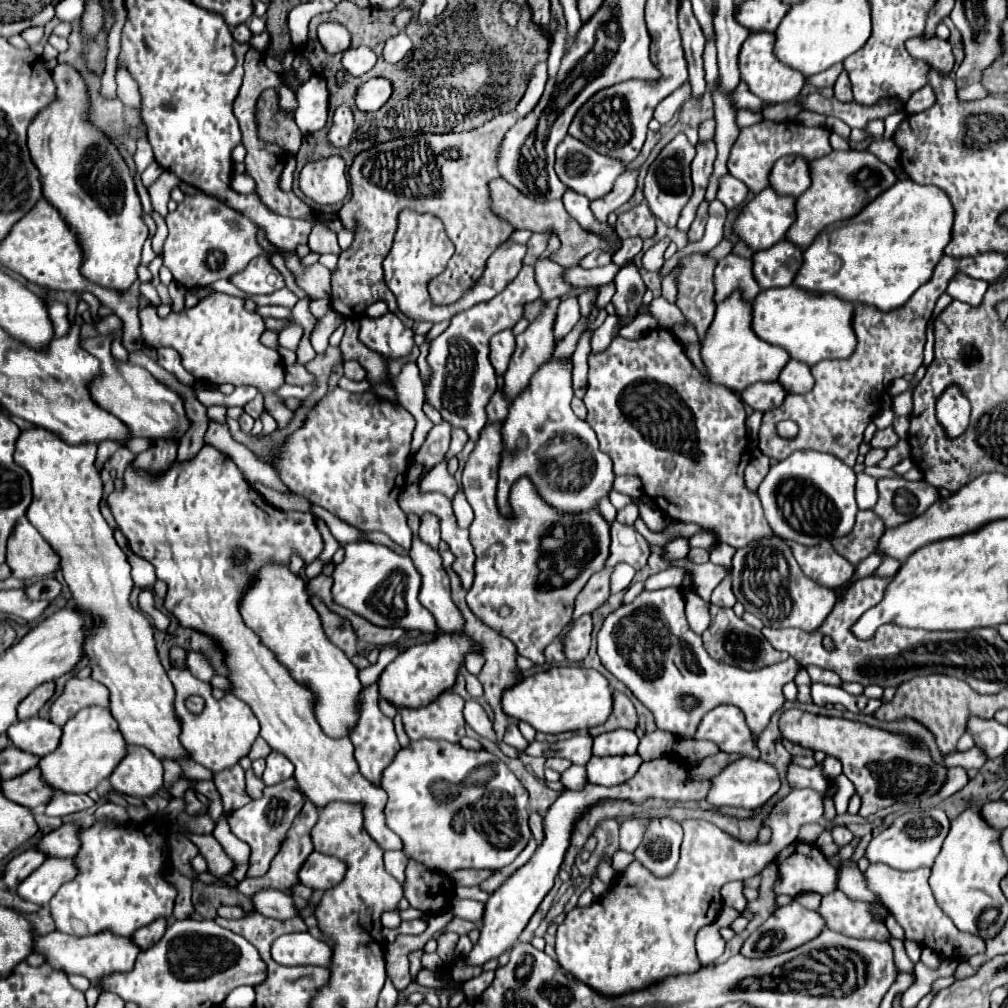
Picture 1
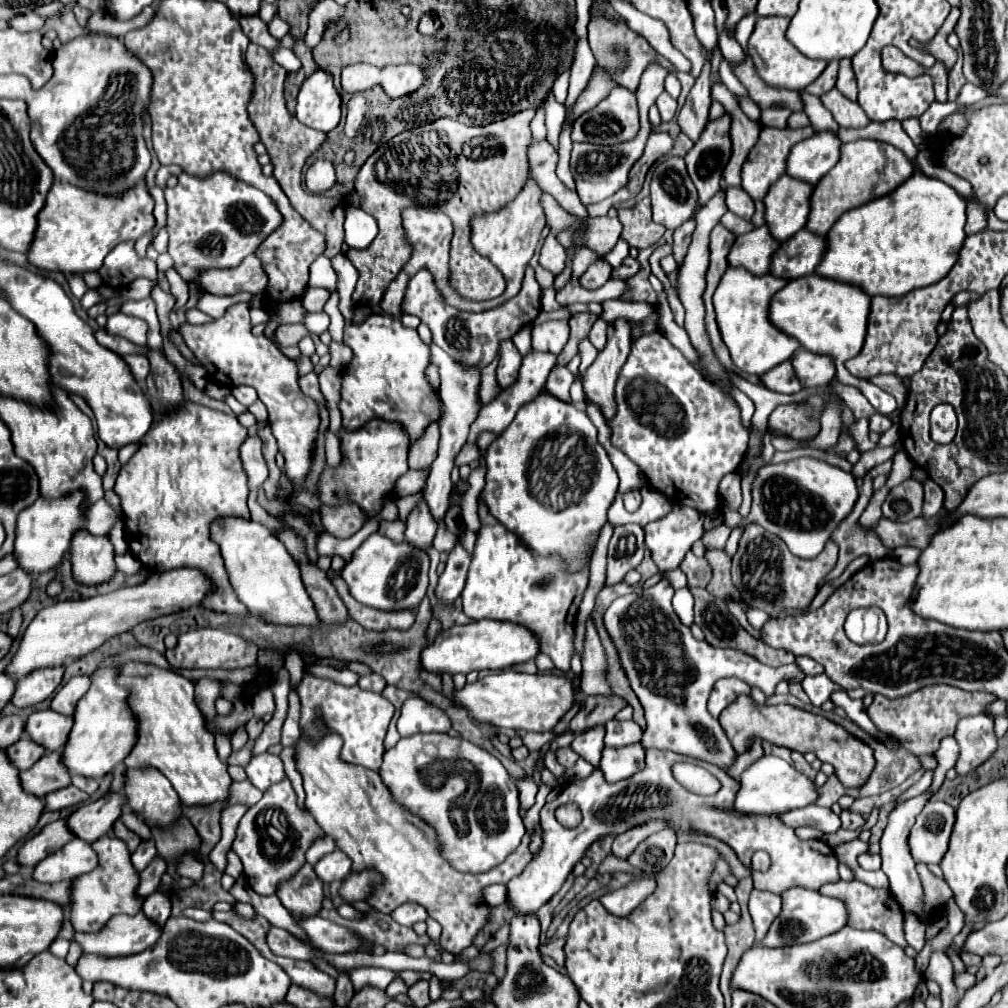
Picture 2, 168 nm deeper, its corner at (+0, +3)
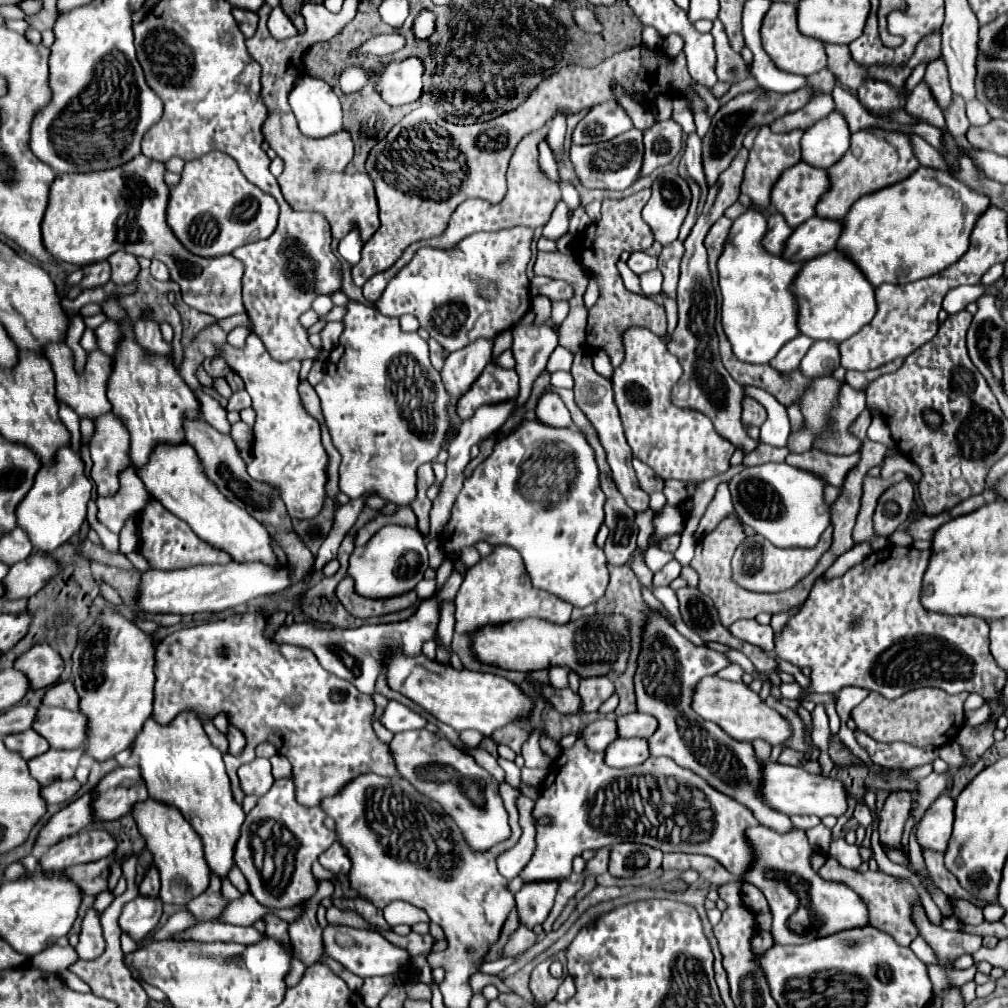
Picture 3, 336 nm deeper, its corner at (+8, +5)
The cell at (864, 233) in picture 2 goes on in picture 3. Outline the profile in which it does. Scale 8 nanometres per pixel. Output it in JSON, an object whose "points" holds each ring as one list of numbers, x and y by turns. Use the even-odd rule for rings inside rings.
{"points":[[919,167,913,177,861,197,843,217,837,249,861,269,873,287,933,277,961,259,975,221,989,204,989,197,979,195,949,173]]}

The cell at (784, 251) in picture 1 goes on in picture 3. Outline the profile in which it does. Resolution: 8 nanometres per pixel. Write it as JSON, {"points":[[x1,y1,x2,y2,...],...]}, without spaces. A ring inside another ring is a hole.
{"points":[[811,217,809,221,801,223,783,249,785,261,807,263,819,255,825,255,835,249,835,243,841,233,841,223,821,217]]}

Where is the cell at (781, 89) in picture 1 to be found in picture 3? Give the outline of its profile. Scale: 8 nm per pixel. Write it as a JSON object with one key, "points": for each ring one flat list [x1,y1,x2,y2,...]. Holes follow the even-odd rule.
{"points":[[771,5,769,11,763,17,761,25,761,45,765,53,771,57,777,69,795,73,795,75,813,75,821,71,827,65,827,55,825,55,825,45,821,41,813,41,811,37,805,37,797,31,797,21,795,21,795,5]]}

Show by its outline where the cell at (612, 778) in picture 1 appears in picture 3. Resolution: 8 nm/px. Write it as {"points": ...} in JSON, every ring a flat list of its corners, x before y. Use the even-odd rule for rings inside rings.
{"points":[[615,739,605,749,605,763,609,767,633,767,649,757,647,739]]}

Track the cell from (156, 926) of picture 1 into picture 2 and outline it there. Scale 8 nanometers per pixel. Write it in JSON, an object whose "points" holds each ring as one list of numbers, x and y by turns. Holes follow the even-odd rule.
{"points":[[153,891,149,897,143,899,143,911,147,917,155,919,159,925,165,925,165,921,171,915,171,901,165,893]]}

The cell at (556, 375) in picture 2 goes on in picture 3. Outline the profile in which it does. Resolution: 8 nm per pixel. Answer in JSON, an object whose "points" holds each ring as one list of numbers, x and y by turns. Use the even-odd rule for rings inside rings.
{"points":[[549,391,539,399,537,405,537,419,543,421,545,425,553,425,553,427,573,427,571,415,563,403,563,399]]}

